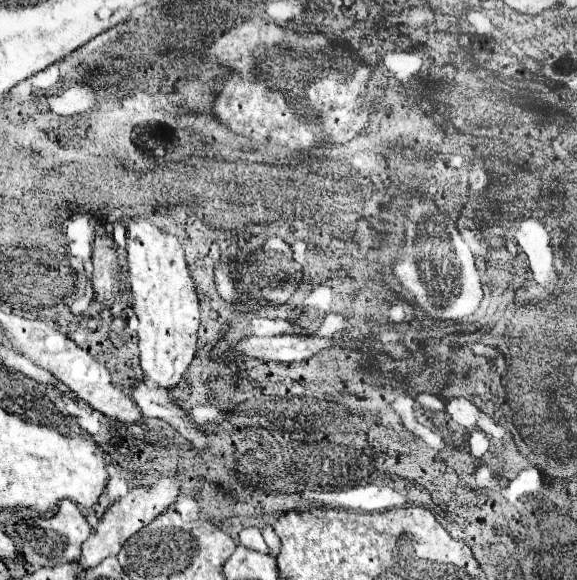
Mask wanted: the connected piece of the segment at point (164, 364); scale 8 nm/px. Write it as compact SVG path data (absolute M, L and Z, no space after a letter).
M132 216L126 224L126 248L130 262L130 284L134 314L138 318L140 368L146 380L158 388L174 388L184 378L194 354L200 326L200 298L190 276L180 240L156 226L146 216Z

